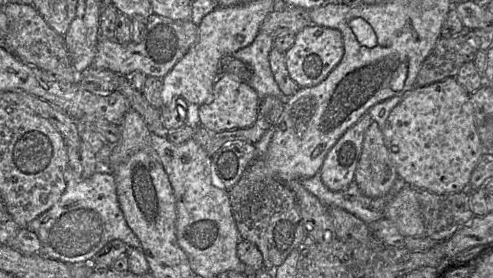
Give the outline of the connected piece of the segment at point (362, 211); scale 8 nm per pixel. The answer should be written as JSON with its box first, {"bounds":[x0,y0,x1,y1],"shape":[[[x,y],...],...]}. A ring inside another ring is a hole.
{"bounds":[298,172,406,224],"shape":[[[319,172],[310,178],[298,181],[325,206],[336,206],[344,209],[367,224],[385,218],[384,209],[386,205],[406,186],[406,182],[398,176],[388,193],[381,197],[370,198],[361,193],[354,180],[342,191],[328,189],[323,184]]]}

